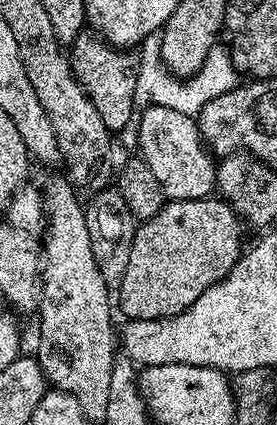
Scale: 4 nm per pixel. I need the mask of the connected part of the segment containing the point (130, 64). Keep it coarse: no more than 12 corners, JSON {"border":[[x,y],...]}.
{"border":[[94,33],[69,44],[73,73],[101,121],[125,130],[139,61]]}

